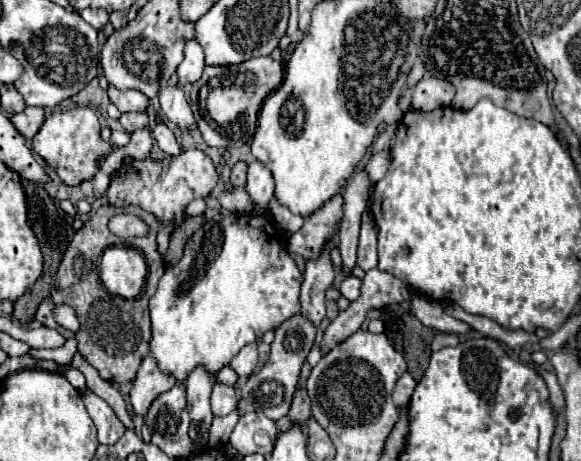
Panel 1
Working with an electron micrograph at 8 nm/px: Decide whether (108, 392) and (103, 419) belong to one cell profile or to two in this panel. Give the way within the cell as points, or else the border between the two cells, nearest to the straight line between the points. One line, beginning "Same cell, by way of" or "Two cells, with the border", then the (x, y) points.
Two cells, with the border (87, 389), (92, 390), (94, 394), (103, 398), (127, 429)

